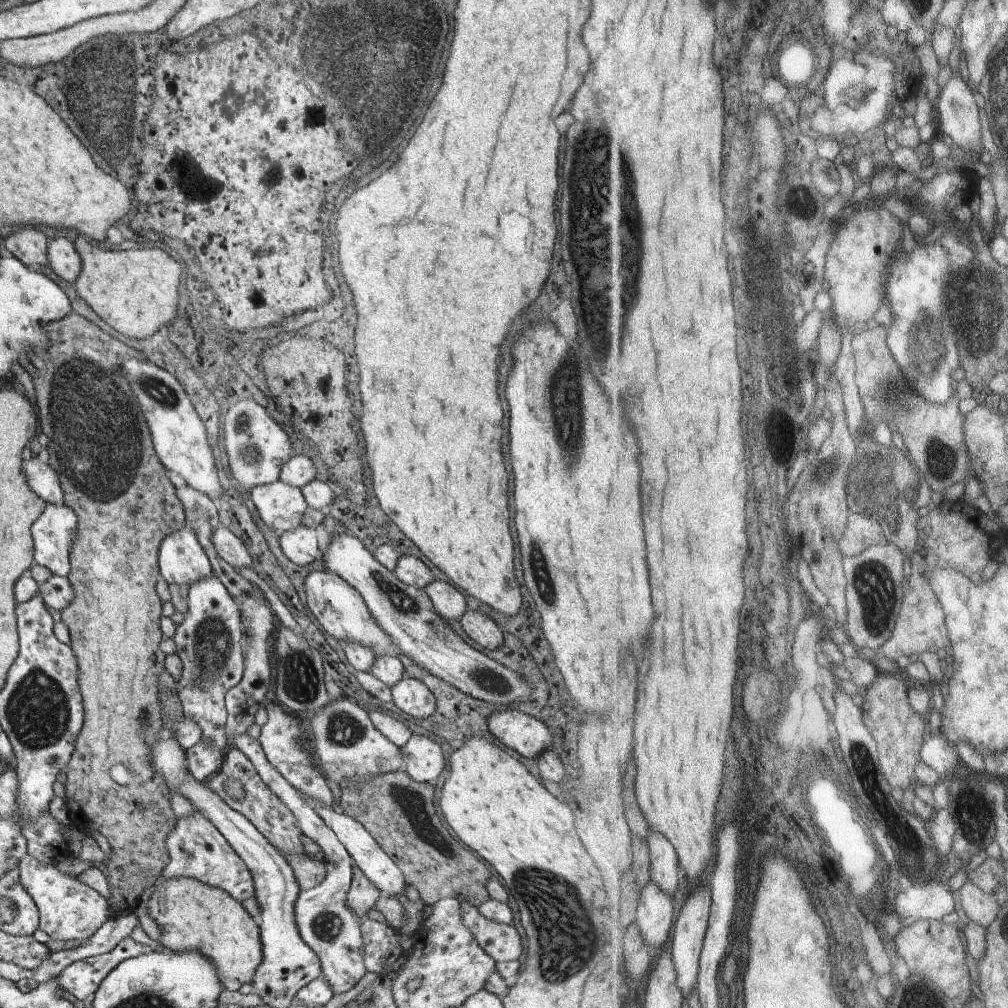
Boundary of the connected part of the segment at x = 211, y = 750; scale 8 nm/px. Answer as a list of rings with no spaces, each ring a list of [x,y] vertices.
[[[200,741],[185,750],[185,754],[187,755],[187,767],[191,775],[198,782],[204,783],[210,776],[220,770],[226,751]]]

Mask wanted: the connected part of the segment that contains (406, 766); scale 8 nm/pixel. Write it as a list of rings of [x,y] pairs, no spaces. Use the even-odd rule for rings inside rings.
[[[413,733],[401,751],[402,767],[416,782],[434,782],[445,768],[440,745],[426,736],[416,736]]]

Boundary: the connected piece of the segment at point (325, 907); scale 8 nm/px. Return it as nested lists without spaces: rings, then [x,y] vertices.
[[[248,733],[244,736],[236,736],[233,746],[240,749],[254,765],[256,772],[260,775],[262,782],[276,795],[280,800],[290,808],[292,814],[297,818],[301,832],[312,838],[323,852],[323,862],[325,863],[325,877],[312,890],[300,891],[298,902],[296,902],[296,926],[300,938],[308,944],[316,953],[322,969],[321,977],[326,980],[333,994],[342,994],[354,988],[360,978],[366,974],[364,964],[364,940],[362,940],[362,921],[356,914],[348,912],[346,906],[346,894],[350,890],[352,882],[352,866],[354,862],[348,851],[336,838],[336,833],[324,824],[324,820],[308,806],[308,802],[298,794],[287,780],[268,762],[265,757],[259,740],[254,740]]]

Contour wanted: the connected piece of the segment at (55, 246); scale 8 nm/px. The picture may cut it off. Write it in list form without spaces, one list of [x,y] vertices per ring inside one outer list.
[[[60,237],[47,246],[48,265],[60,278],[73,284],[82,270],[81,256],[70,240]]]

